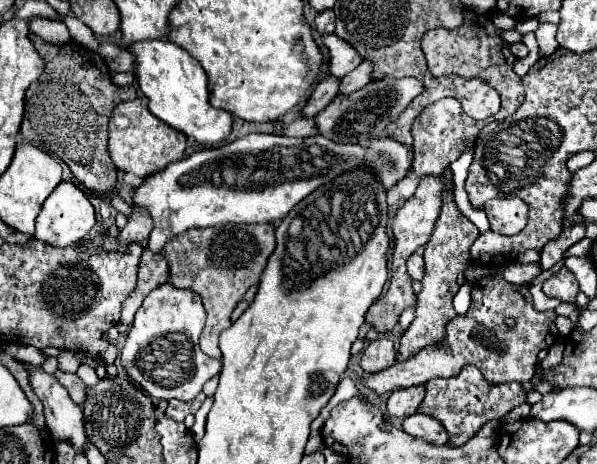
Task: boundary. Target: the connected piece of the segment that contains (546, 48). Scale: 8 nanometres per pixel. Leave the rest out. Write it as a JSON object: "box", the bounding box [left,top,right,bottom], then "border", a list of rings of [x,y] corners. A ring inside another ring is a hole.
{"box":[534,23,560,57],"border":[[[540,23],[534,33],[536,33],[536,39],[538,39],[540,57],[552,55],[560,47],[558,39],[556,39],[556,25],[554,23]]]}

